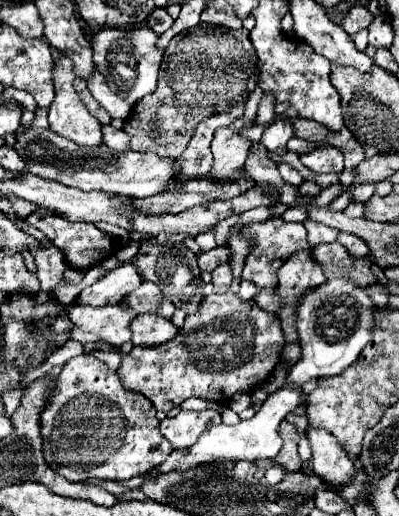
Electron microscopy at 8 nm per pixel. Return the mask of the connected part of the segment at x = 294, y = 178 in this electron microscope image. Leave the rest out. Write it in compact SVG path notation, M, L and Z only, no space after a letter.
M280 163L278 165L278 171L280 171L280 175L282 175L282 179L286 181L286 183L290 183L290 185L300 185L304 179L302 179L302 175L296 171L296 169L292 169L290 165L286 165L286 163Z

